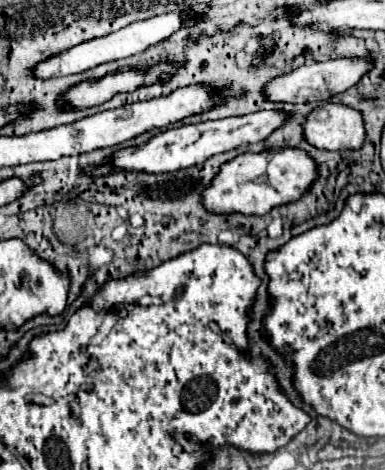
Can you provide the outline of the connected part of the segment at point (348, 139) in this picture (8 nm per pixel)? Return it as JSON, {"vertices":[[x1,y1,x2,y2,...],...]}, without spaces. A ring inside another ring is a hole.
{"vertices":[[343,104,317,106,305,118,303,138,321,150,357,150,365,142,363,116]]}

